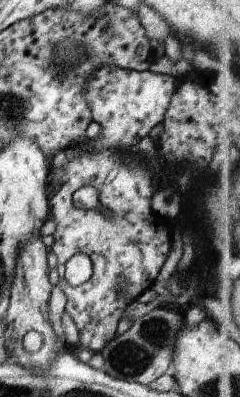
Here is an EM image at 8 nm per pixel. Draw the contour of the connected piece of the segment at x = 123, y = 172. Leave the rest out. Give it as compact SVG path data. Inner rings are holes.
M117 63L100 64L93 73L91 80L85 87L85 93L91 96L89 106L93 121L102 125L102 135L96 140L87 140L82 145L74 146L66 151L68 162L64 164L62 175L66 181L60 185L60 189L50 199L50 217L55 219L53 236L54 245L51 247L57 256L57 269L59 280L57 285L65 293L67 304L65 311L72 317L80 334L80 345L93 352L101 352L104 346L116 335L116 326L125 309L135 301L144 291L151 289L152 283L158 277L162 265L166 263L170 247L172 245L171 230L168 228L168 220L152 211L150 205L154 183L145 170L144 163L140 163L138 169L130 167L128 163L122 163L122 159L128 159L126 151L134 149L140 140L149 135L154 126L163 121L170 100L174 95L178 82L175 76L154 73L150 70L139 72L120 68ZM84 185L91 185L98 190L101 210L83 210L74 208L72 194ZM75 254L87 255L93 263L93 274L90 279L79 286L70 286L65 279L66 263ZM124 278L128 283L125 287L125 299L120 299L117 291L117 283Z

